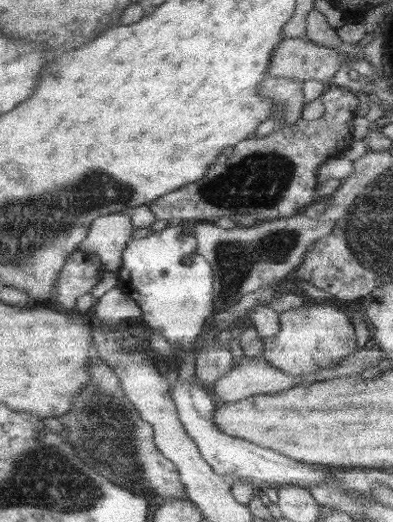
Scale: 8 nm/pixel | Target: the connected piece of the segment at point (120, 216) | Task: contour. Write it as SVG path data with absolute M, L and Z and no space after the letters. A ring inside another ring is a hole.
M128 212L98 216L90 226L86 238L80 241L78 252L94 254L103 271L118 271L122 267L122 251L132 239L133 226Z

